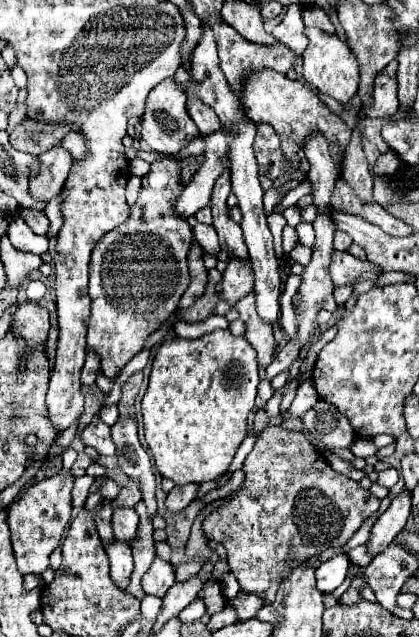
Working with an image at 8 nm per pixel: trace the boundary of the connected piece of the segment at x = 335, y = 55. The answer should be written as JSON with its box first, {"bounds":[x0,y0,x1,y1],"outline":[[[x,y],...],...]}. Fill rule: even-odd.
{"bounds":[303,28,359,104],"outline":[[[307,28],[305,34],[309,38],[309,46],[303,52],[303,78],[321,94],[327,94],[337,102],[347,104],[359,88],[359,64],[353,50],[343,40],[339,40],[337,34],[327,34],[319,28]]]}

